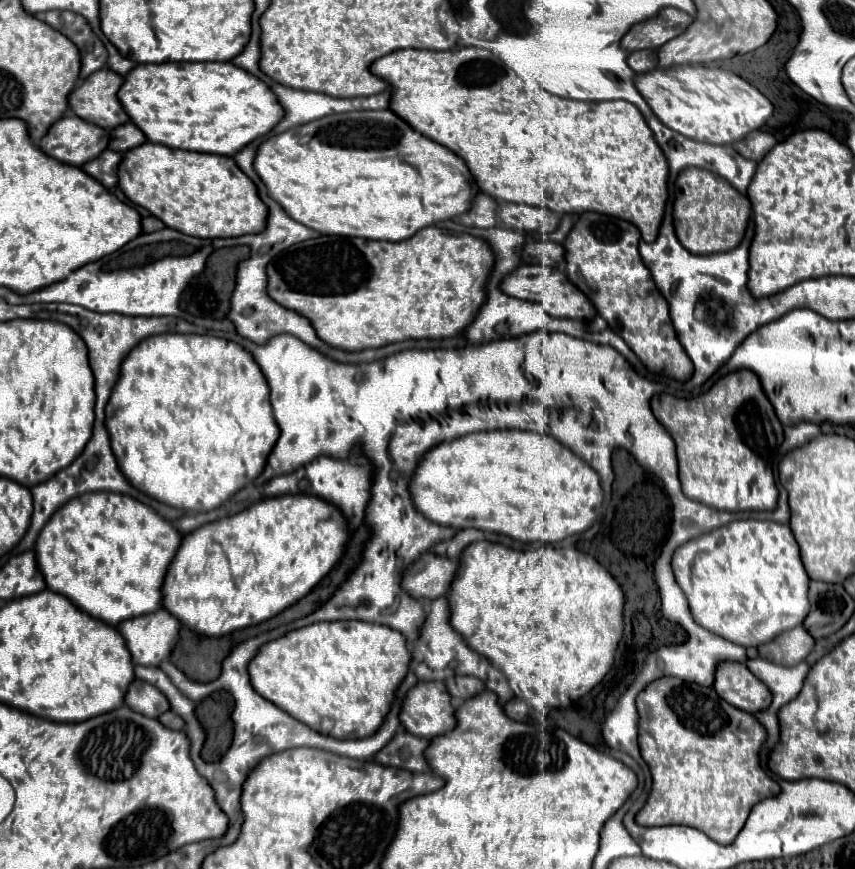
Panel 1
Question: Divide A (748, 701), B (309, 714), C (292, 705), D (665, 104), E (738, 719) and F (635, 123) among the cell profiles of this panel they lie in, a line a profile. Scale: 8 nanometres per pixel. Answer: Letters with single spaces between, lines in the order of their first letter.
A
B C
D
E
F

